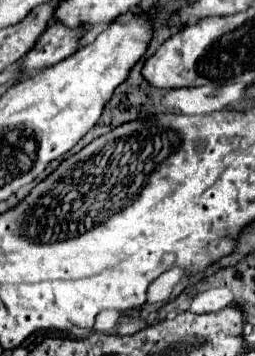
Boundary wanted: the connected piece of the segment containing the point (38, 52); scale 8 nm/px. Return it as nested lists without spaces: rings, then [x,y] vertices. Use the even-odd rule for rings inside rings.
[[[51,23],[47,31],[39,37],[37,45],[25,55],[21,69],[27,71],[27,75],[33,75],[35,71],[43,67],[63,61],[65,57],[77,51],[79,41],[85,35],[85,31],[87,27],[69,29],[69,27],[63,27],[63,23]]]

